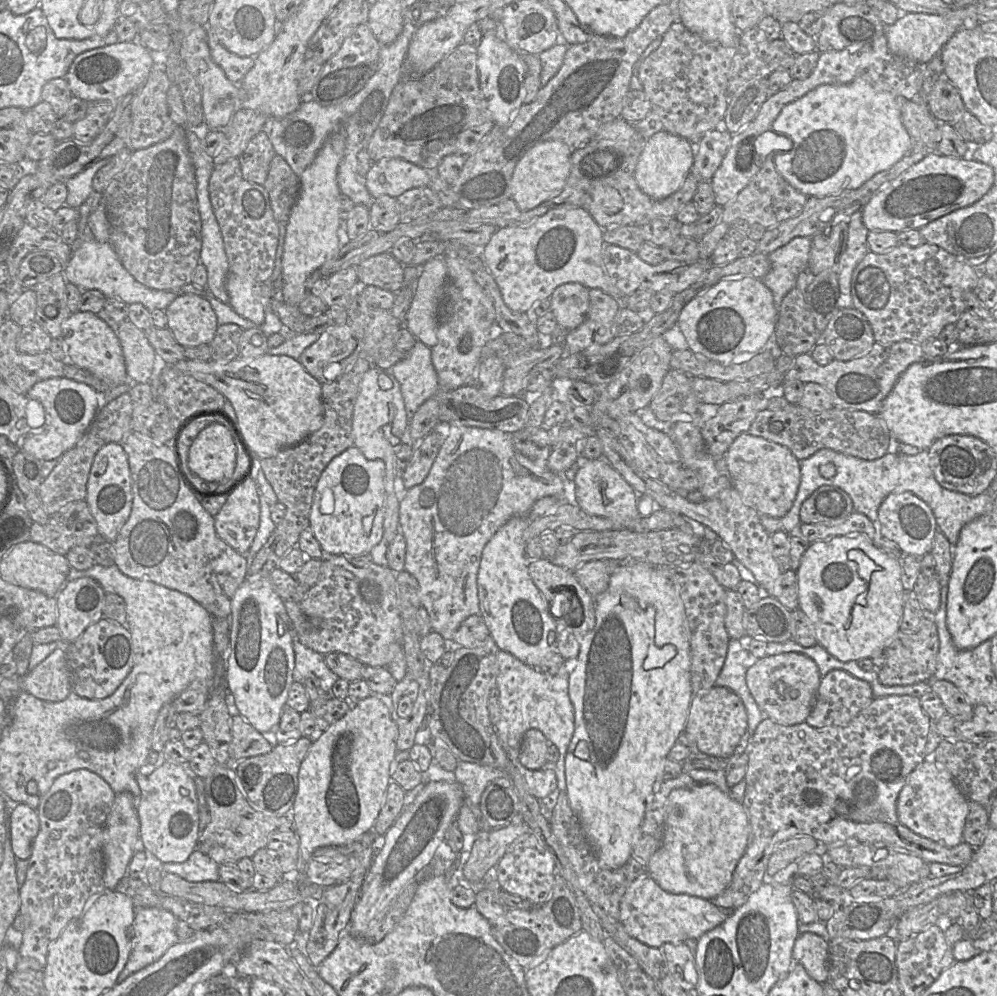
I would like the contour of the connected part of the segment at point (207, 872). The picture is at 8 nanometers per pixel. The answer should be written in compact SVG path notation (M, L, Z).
M195 849L183 863L163 863L164 874L175 874L189 882L219 881L219 864Z

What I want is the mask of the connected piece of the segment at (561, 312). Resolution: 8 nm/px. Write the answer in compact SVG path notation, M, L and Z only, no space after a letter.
M569 282L558 286L550 296L550 311L558 325L573 330L586 318L589 309L589 290L580 283Z

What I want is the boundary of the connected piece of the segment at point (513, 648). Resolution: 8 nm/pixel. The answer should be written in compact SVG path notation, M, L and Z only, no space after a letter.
M544 496L534 503L527 515L510 518L486 543L477 573L479 614L488 627L490 637L500 650L509 652L523 663L535 668L538 668L556 650L556 636L559 629L550 613L551 600L549 602L545 600L529 575L529 560L526 556L523 532L533 519L545 515L558 503L557 498Z

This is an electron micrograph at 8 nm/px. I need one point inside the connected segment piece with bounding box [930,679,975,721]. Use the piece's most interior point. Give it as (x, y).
(956, 704)

